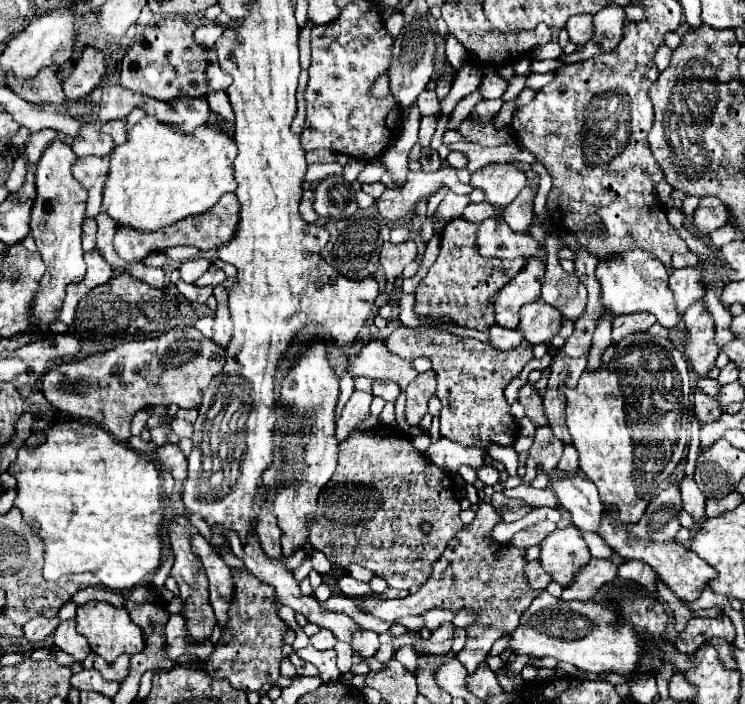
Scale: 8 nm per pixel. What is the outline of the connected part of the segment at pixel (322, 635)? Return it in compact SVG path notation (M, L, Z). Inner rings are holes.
M320 629L314 637L310 637L310 645L314 645L316 649L334 649L338 639L334 639L334 633L328 629Z

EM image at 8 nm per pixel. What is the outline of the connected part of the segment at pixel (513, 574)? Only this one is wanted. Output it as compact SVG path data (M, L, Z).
M480 503L472 525L464 527L448 543L438 563L434 563L434 571L428 583L424 583L416 593L408 595L406 599L366 599L364 607L368 609L368 613L384 621L394 621L398 617L422 615L432 607L450 609L452 613L458 613L462 609L472 611L474 623L466 627L466 647L456 657L468 669L468 673L474 673L478 663L486 659L492 643L506 631L514 631L514 627L518 627L520 615L530 607L532 599L538 595L536 591L530 591L526 585L524 549L516 549L510 543L496 543L490 537L490 529L498 521L498 511L490 503Z

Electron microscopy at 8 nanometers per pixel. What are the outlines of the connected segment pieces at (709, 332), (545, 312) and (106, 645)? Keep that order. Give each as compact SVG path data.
M702 299L694 303L688 311L700 311L700 335L688 335L694 345L688 345L688 363L692 365L698 377L706 377L710 369L714 369L716 357L720 353L718 345L714 343L714 321L708 315Z
M538 299L520 309L520 323L518 331L524 335L524 339L532 345L548 343L560 329L562 315L558 309L548 305L546 301Z
M90 601L86 605L80 605L76 609L76 631L84 635L90 643L90 649L104 657L106 661L112 661L120 657L122 653L134 655L144 649L144 633L142 629L130 619L130 613L126 609L118 609L110 605L108 601Z

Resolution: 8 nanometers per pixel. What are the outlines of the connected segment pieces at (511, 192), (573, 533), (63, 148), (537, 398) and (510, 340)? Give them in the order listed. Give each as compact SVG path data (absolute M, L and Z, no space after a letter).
M510 163L502 165L486 165L480 171L476 171L470 179L470 185L474 189L484 191L486 203L492 205L498 213L504 213L508 203L512 203L518 193L526 187L526 175L524 171L518 171Z
M568 525L566 529L552 531L540 543L540 565L562 587L568 585L574 573L590 561L590 551L580 537L580 531Z
M56 139L44 151L36 167L36 199L32 205L30 229L38 245L38 253L46 263L46 273L40 281L40 291L34 297L34 307L30 319L40 319L46 331L48 323L54 321L54 309L62 305L62 295L68 283L76 283L86 273L84 251L82 251L82 223L86 215L86 187L74 179L72 165L78 161L76 153L68 143Z
M526 383L524 387L520 387L520 391L518 391L518 403L524 407L526 417L536 427L546 425L546 415L542 411L542 395L538 391L534 391L534 387L530 383Z
M490 327L490 347L496 351L508 351L512 347L518 347L522 343L522 335L518 335L516 329L504 329L504 327Z

